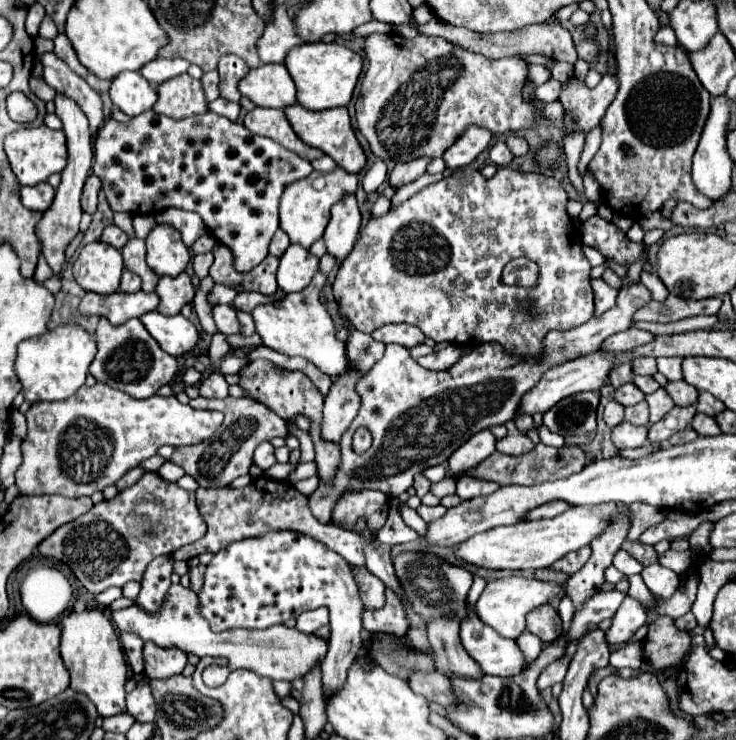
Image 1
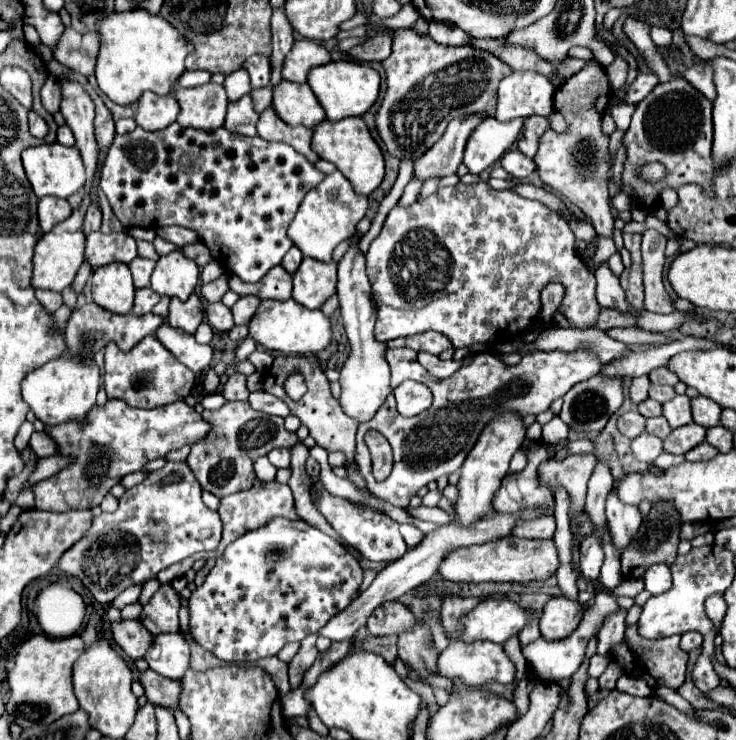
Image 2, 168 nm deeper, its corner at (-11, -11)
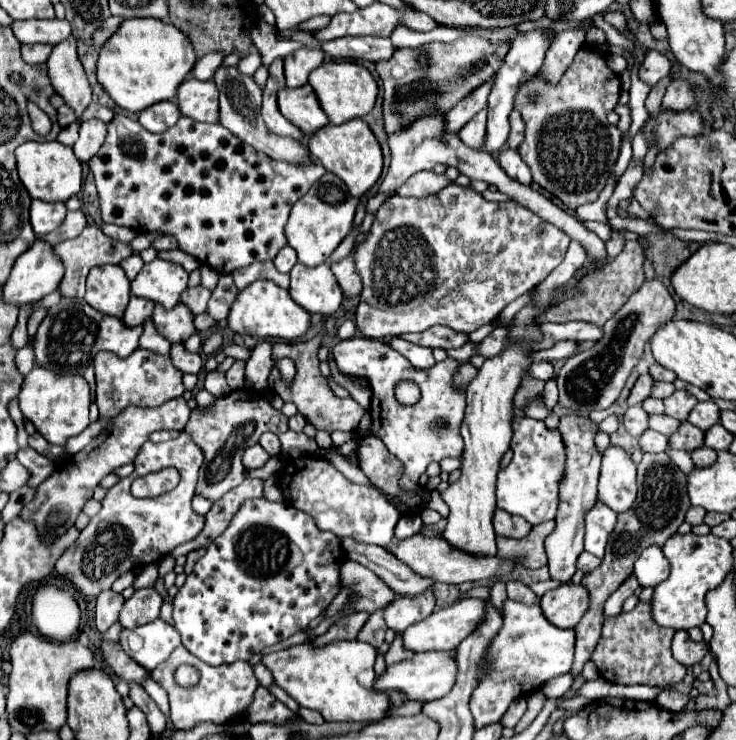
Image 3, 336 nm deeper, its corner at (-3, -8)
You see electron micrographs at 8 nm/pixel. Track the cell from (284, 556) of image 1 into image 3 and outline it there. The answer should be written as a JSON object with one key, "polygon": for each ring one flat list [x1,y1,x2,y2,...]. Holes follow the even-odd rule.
{"polygon":[[257,497,243,501,231,525,207,547,207,553,197,561,185,585,173,599,175,629,183,639,183,645,207,665,223,665,233,661,247,661,251,655,261,653,263,647,271,647,281,639,297,631,305,630,309,623,321,615,327,605,339,593,339,567,347,561,341,551,339,537,327,533,299,509],[293,543,303,553,303,563,293,565]]}

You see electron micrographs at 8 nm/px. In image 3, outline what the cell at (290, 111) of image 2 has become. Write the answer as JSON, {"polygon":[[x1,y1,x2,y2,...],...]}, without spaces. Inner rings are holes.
{"polygon":[[311,85,299,89,283,89,279,93,279,109,295,127,303,129,305,135,313,135,317,129,329,125,329,117,319,105,319,99]]}

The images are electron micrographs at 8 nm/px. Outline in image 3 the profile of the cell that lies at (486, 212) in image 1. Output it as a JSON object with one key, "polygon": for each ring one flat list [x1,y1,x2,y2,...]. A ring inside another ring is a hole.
{"polygon":[[451,183,439,195,431,195,431,197,423,197,423,199,393,195,375,213,375,221,373,221,373,227,369,229,367,237,361,243,357,243,355,249,353,249,355,269,357,269,357,273,361,277,361,283,363,283,359,305,355,309,355,325,369,339,385,339,385,337,411,333,411,331,425,331,425,329,429,329,433,325,447,325,447,327,451,327,455,331,471,333,471,331,479,329,481,325,493,321,513,299,517,299,519,295,527,293,531,287,537,287,563,261,569,243,571,243,571,237,567,233,563,233,555,225,543,221,539,215,531,213,527,207,523,207,519,203,513,203,513,201,507,201,507,203,485,201,483,195,473,191,471,187,459,187,459,185]]}

